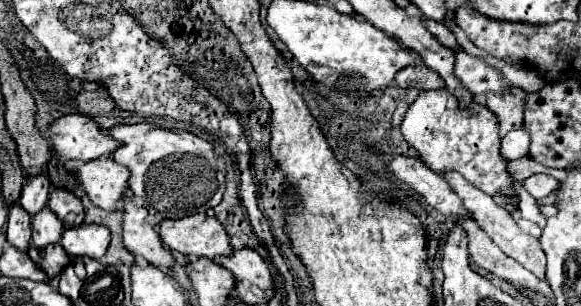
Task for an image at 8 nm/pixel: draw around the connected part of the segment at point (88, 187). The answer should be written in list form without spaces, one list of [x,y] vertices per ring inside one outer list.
[[[96,159],[82,165],[76,171],[76,177],[90,201],[104,211],[116,211],[118,201],[128,189],[128,169],[114,159]]]

